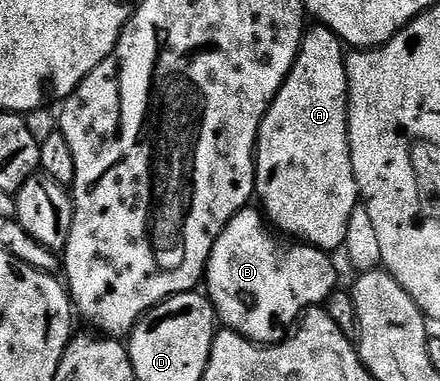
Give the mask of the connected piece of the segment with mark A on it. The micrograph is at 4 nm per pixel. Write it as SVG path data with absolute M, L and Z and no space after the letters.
M316 28L302 36L295 63L261 119L255 154L255 197L261 200L264 216L277 224L282 234L290 233L290 238L334 251L345 244L348 221L359 204L359 194L349 150L347 53L331 30Z

